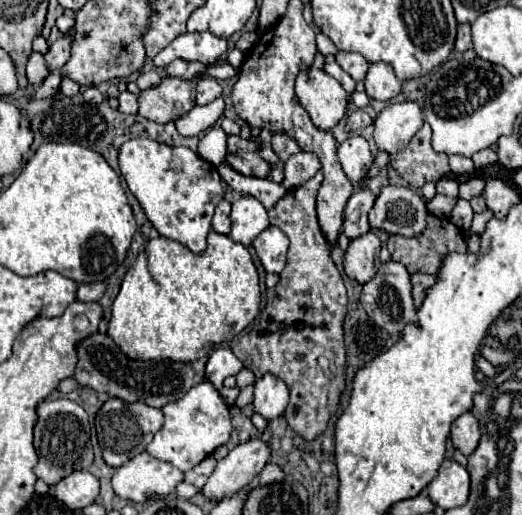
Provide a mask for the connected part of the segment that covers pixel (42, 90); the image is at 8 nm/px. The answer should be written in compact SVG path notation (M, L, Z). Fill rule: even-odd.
M56 70L56 72L50 72L50 76L42 82L42 86L36 90L36 94L34 94L32 98L34 98L34 100L48 98L48 96L52 96L52 94L58 90L58 86L60 86L60 72Z

